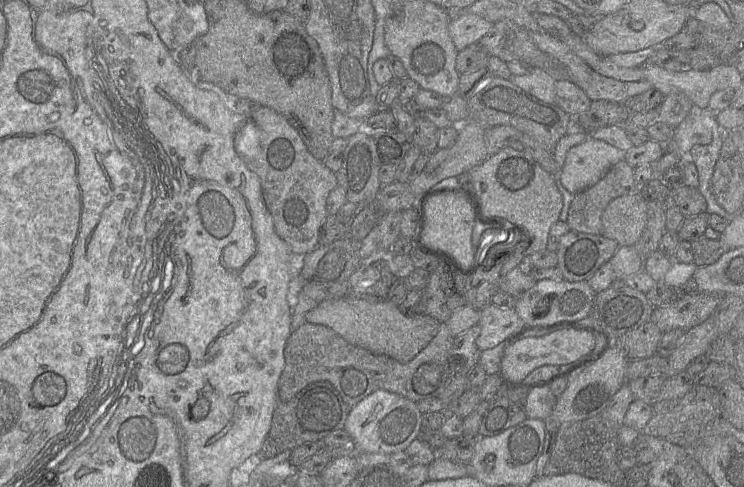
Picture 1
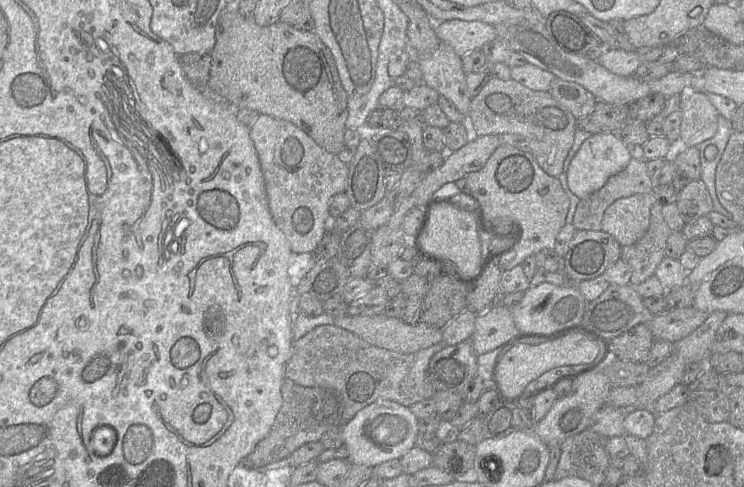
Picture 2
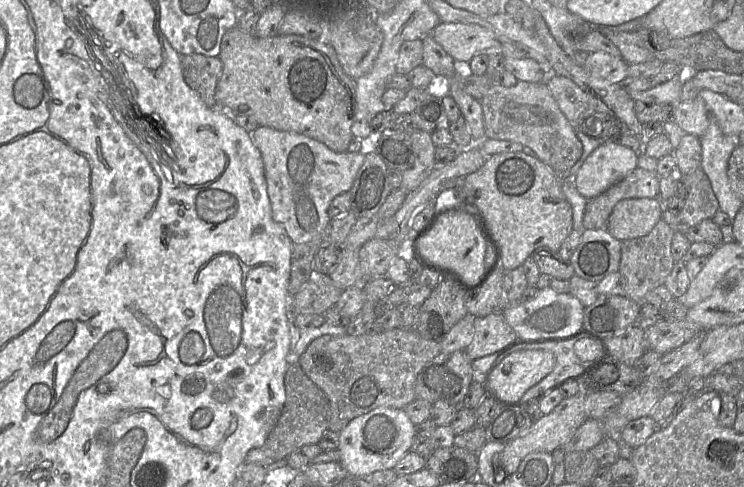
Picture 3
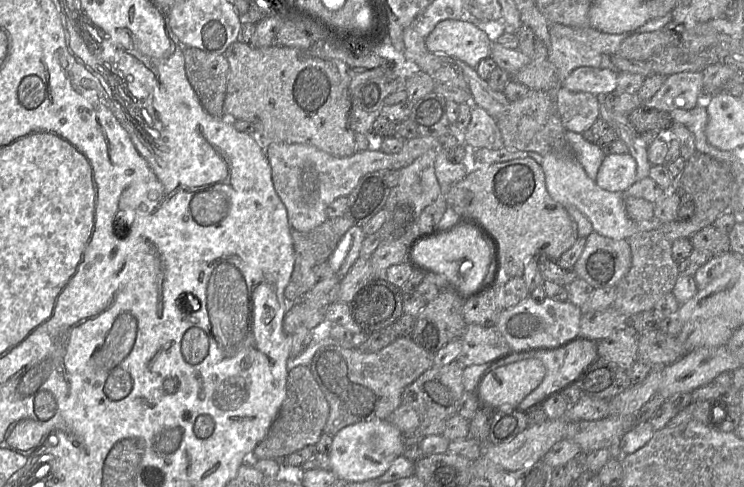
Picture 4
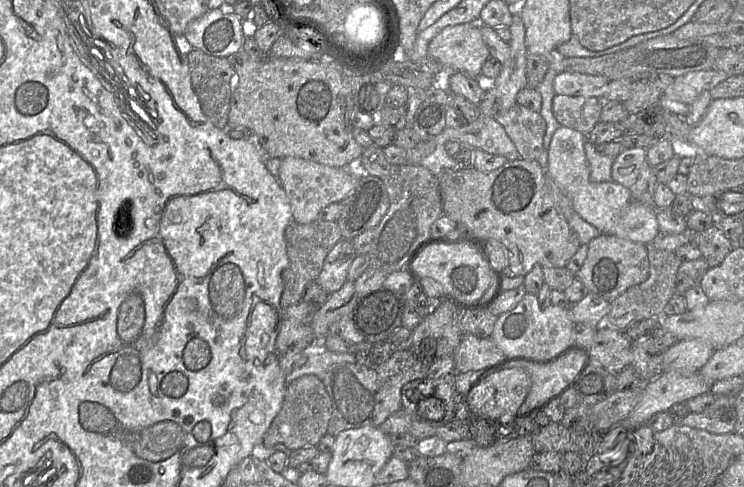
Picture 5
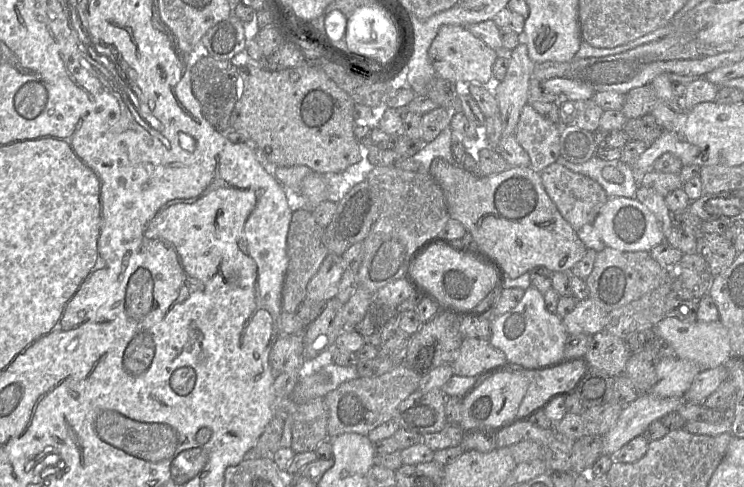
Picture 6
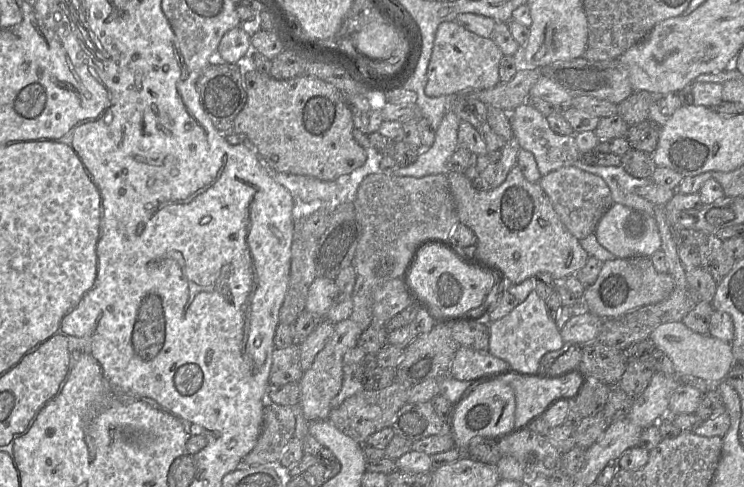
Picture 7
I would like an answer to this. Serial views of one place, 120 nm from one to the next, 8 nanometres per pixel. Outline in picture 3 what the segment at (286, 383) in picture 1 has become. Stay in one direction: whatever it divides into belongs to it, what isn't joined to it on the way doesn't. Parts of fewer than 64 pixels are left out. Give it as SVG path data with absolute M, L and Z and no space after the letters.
M414 328L370 331L362 335L322 335L314 339L298 357L307 377L327 396L330 404L329 430L339 433L354 418L378 407L403 409L416 399L415 384L424 366L441 352L441 343L422 338Z

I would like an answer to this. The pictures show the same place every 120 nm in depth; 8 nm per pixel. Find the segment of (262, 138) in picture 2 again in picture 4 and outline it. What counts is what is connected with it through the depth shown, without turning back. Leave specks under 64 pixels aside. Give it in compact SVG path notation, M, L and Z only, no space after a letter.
M427 136L407 140L396 154L385 154L374 145L348 157L336 157L307 144L264 144L273 185L286 207L291 229L306 232L321 225L327 219L326 209L329 204L339 197L347 197L363 176L382 170L400 170L410 165L426 151L438 149L439 138Z

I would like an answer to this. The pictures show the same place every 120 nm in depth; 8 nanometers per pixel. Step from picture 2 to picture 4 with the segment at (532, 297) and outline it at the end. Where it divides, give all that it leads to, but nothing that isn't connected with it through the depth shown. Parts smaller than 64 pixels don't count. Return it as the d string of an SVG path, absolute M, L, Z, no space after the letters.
M530 296L523 299L517 305L505 308L500 314L496 327L510 346L508 350L522 351L528 349L552 349L570 341L580 332L580 319L582 311L570 301L558 301L546 297L542 303L536 303Z

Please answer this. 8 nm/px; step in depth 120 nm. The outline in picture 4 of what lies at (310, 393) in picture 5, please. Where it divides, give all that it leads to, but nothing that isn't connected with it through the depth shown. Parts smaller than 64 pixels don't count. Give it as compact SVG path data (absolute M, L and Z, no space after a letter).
M296 366L288 371L286 398L266 437L254 448L254 459L284 459L308 446L315 445L329 416L329 404L309 367Z

